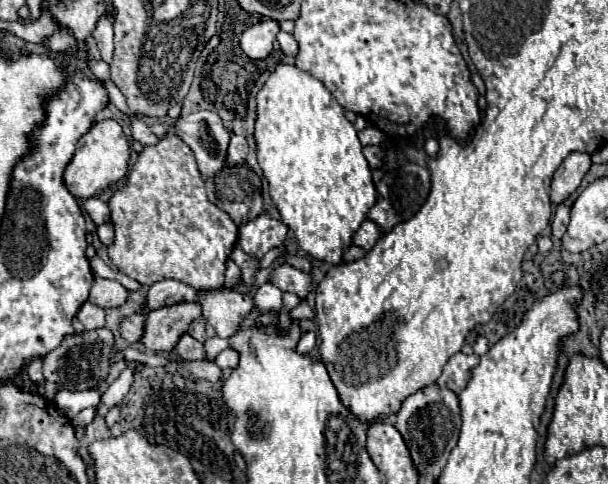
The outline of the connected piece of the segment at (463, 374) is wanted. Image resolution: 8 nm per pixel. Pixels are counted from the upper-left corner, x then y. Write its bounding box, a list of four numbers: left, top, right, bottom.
[437,352,479,394]

